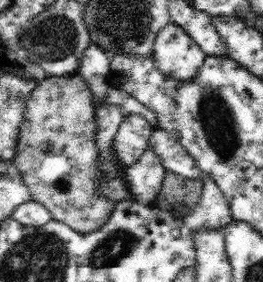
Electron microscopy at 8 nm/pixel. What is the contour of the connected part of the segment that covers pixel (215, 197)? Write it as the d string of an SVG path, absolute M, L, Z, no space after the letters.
M205 176L201 200L194 211L184 217L184 225L191 231L224 230L230 222L234 222L234 216L226 198L211 178Z

